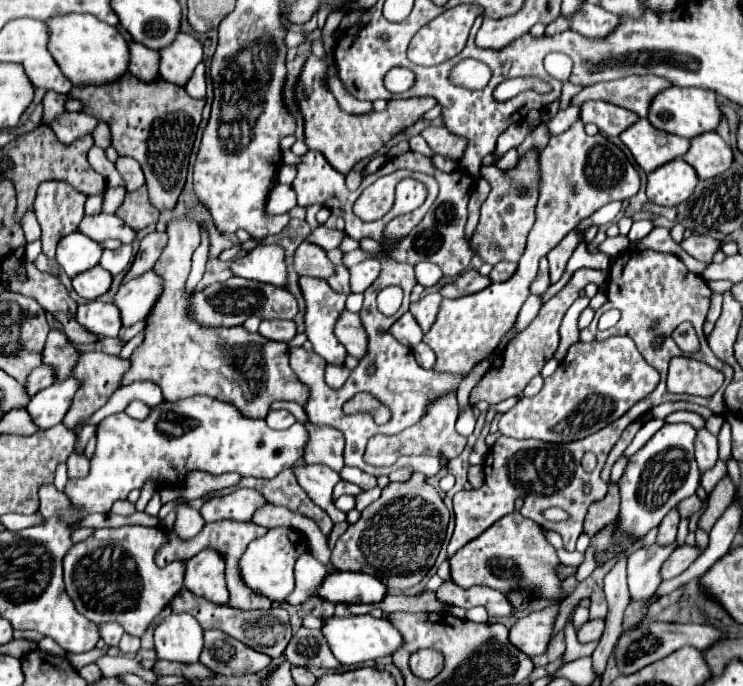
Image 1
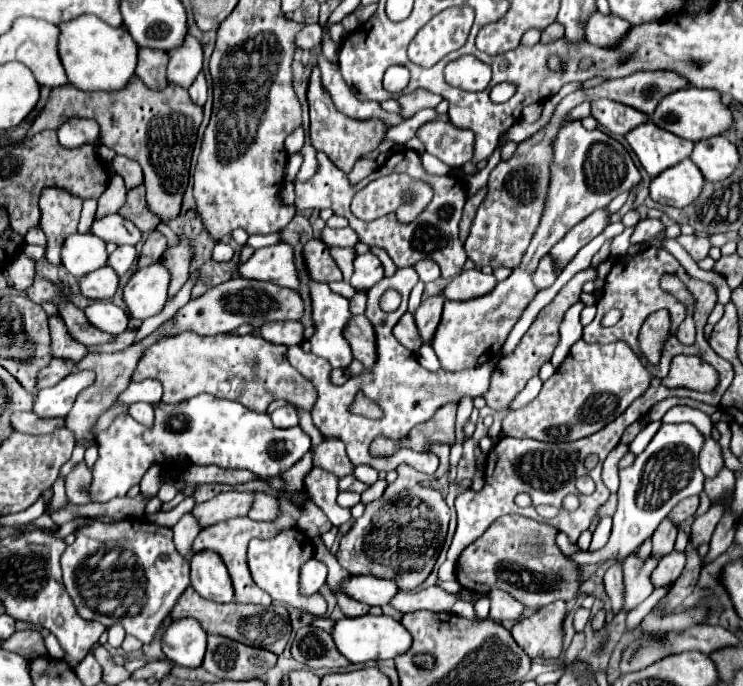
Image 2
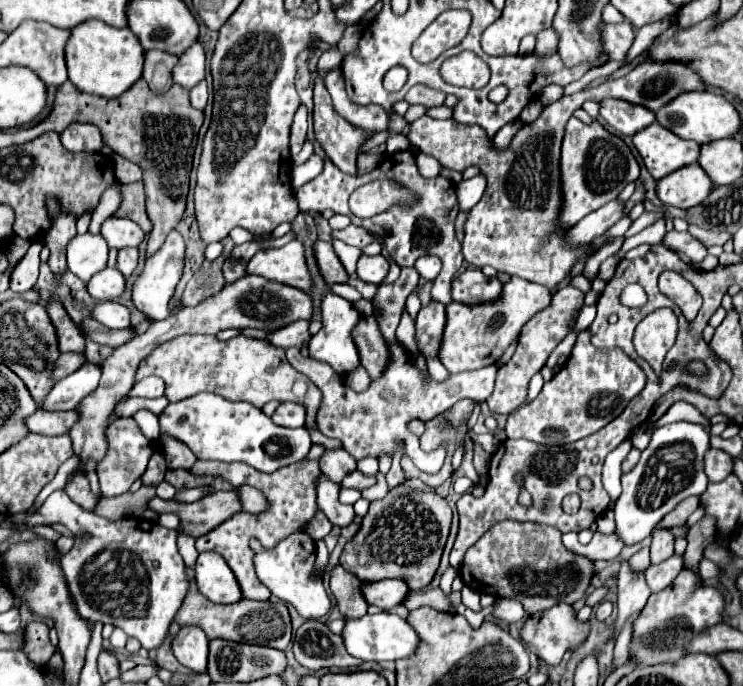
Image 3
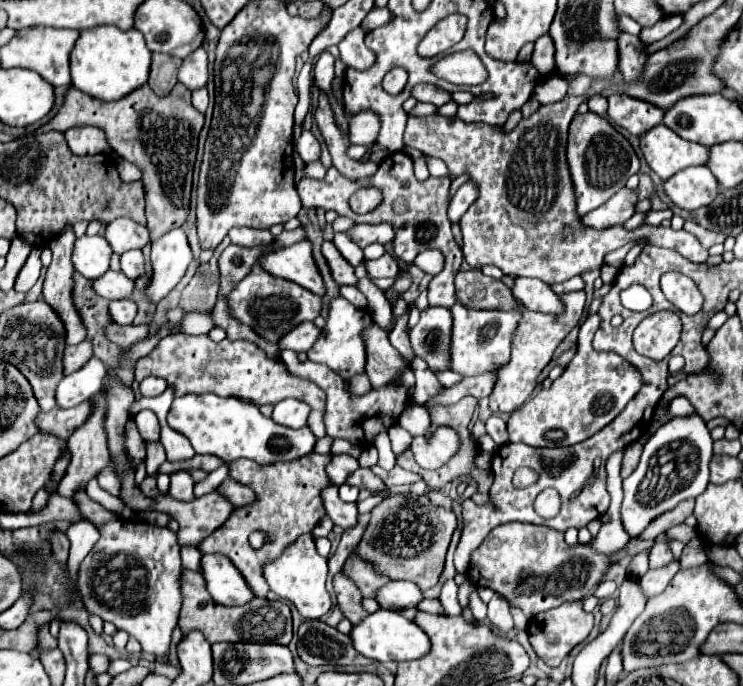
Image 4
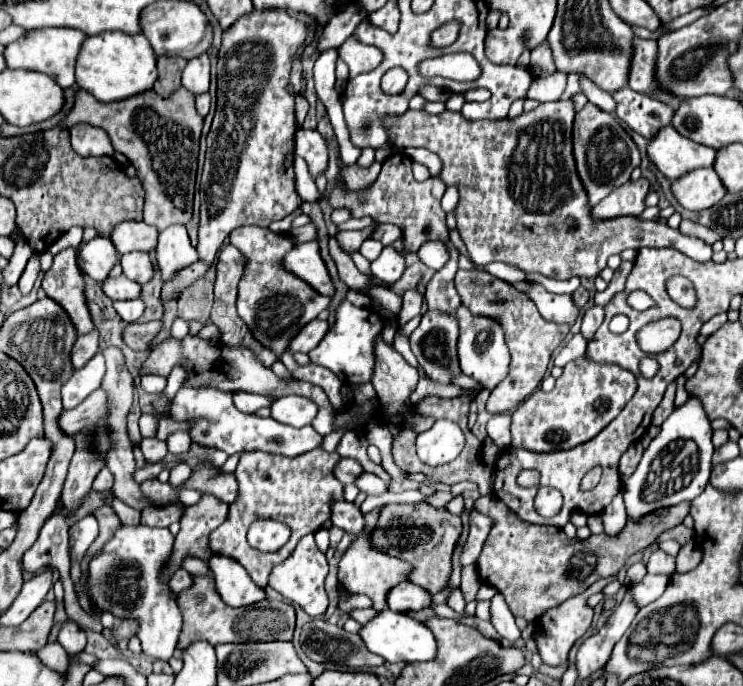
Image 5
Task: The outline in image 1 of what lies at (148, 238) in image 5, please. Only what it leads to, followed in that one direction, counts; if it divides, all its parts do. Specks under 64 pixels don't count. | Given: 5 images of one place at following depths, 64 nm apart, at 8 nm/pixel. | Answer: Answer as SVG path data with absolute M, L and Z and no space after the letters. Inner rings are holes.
M96 214L96 216L84 216L78 224L78 230L96 240L96 242L104 242L108 238L118 238L122 240L124 244L132 244L136 232L126 226L116 214Z

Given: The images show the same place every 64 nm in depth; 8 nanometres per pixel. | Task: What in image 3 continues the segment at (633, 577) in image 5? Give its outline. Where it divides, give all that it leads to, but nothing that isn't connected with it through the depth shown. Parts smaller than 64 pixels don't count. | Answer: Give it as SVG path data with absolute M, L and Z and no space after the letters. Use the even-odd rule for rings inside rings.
M642 548L640 552L636 552L630 558L630 564L634 570L646 570L650 566L650 556L648 556L648 548Z

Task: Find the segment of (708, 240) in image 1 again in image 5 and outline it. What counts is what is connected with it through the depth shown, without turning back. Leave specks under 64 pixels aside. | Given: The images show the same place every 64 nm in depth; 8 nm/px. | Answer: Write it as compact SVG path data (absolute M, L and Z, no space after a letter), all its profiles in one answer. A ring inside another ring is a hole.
M558 100L558 102L548 102L548 104L540 104L536 110L532 112L524 112L522 116L518 116L516 120L480 120L480 122L472 122L472 120L466 120L460 112L442 112L438 116L432 116L432 114L424 114L422 110L408 110L406 114L402 114L400 118L388 118L386 120L386 126L390 128L390 140L396 148L408 148L408 146L414 146L414 148L426 148L434 154L440 156L444 168L442 168L442 174L440 174L440 180L446 182L446 186L452 186L452 184L458 184L460 186L460 204L458 204L458 214L456 214L456 220L458 220L458 230L460 230L460 236L466 244L466 250L468 250L468 256L474 264L478 266L484 266L484 264L490 264L490 262L504 262L504 264L512 264L516 268L520 268L522 272L530 274L530 272L536 272L536 274L542 274L542 276L548 276L548 278L556 278L556 280L566 280L566 278L572 278L572 276L586 276L586 278L596 278L604 268L606 268L606 260L608 256L612 254L618 254L626 248L642 248L642 246L668 246L668 248L676 248L680 250L682 254L690 256L692 260L696 262L708 262L712 258L712 246L704 244L700 238L694 238L694 236L686 236L682 234L680 230L672 230L668 224L664 222L638 222L634 216L624 216L624 218L614 218L614 220L606 220L606 222L594 222L590 218L590 208L586 206L586 192L582 188L582 182L576 174L576 166L574 166L574 156L572 156L572 124L570 122L564 122L564 116L570 116L564 114L564 100Z

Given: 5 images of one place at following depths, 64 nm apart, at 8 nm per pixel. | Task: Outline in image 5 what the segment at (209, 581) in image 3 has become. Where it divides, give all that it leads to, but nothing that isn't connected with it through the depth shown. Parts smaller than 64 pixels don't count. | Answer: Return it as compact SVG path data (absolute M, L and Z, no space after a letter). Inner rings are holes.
M212 554L206 564L210 568L210 576L214 578L214 588L218 596L228 606L250 606L266 598L266 592L248 578L246 570L236 564L236 560Z

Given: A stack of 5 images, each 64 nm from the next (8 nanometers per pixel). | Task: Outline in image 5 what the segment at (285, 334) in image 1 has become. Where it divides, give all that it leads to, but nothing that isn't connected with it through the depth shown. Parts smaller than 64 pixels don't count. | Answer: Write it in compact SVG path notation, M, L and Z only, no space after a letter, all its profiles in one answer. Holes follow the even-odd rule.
M312 320L296 334L296 338L292 338L292 344L288 348L290 352L310 352L318 346L318 342L324 338L326 332L328 332L328 322Z

